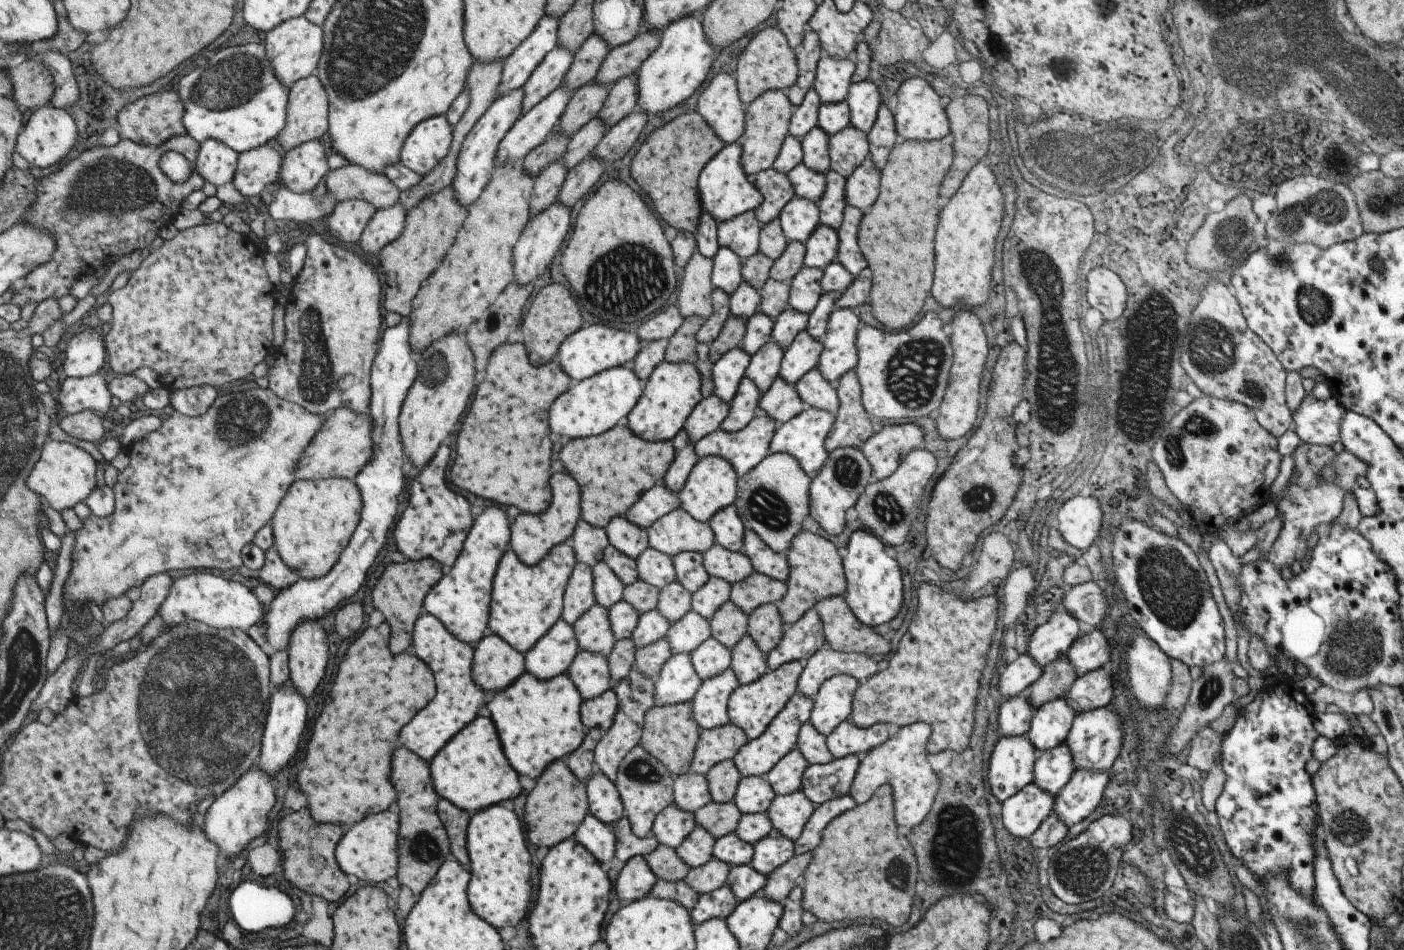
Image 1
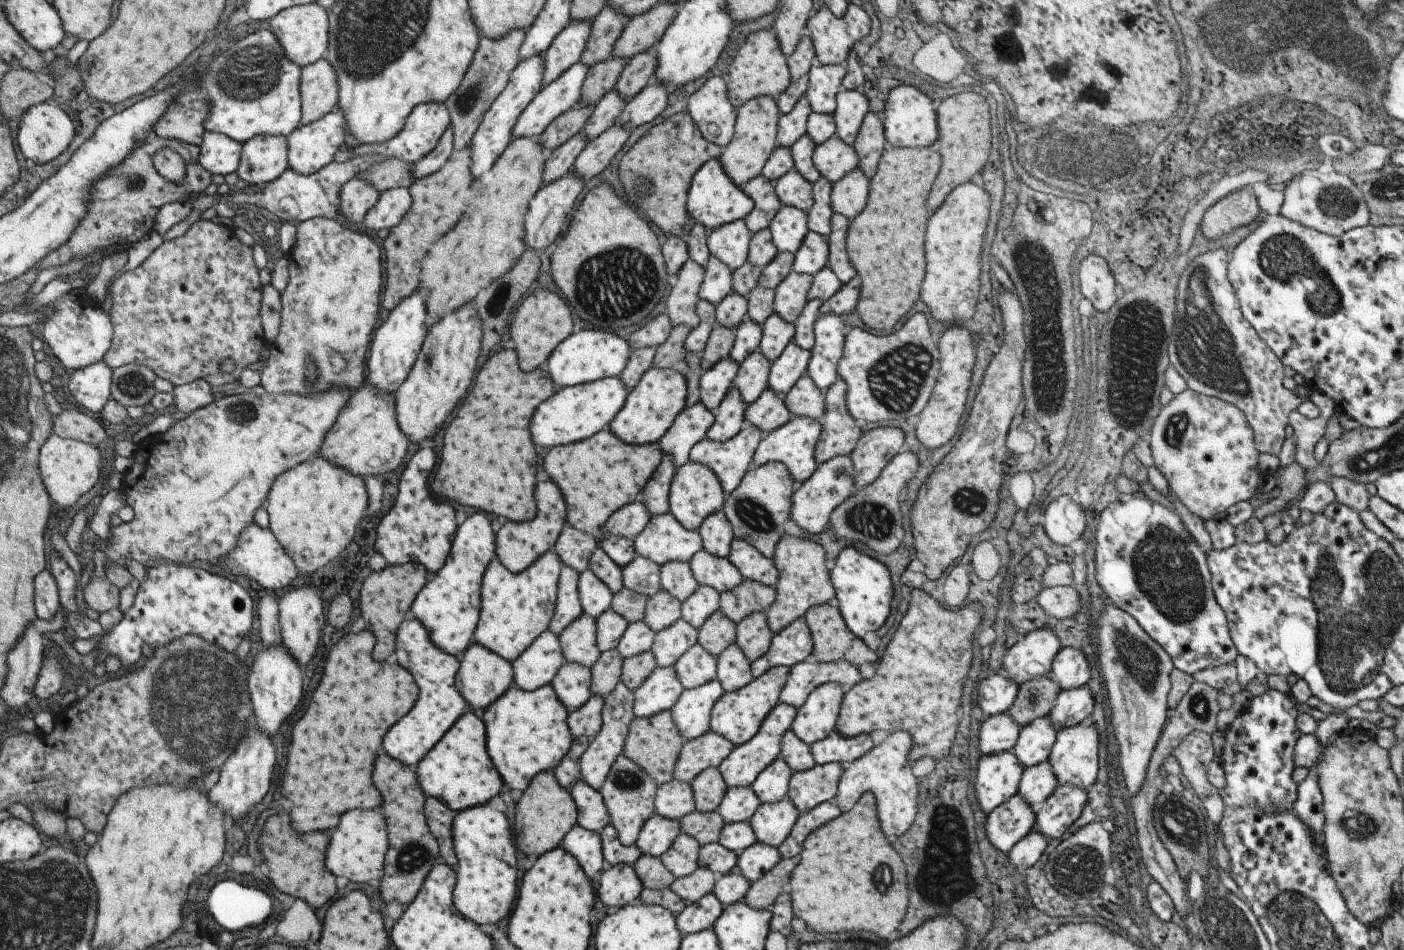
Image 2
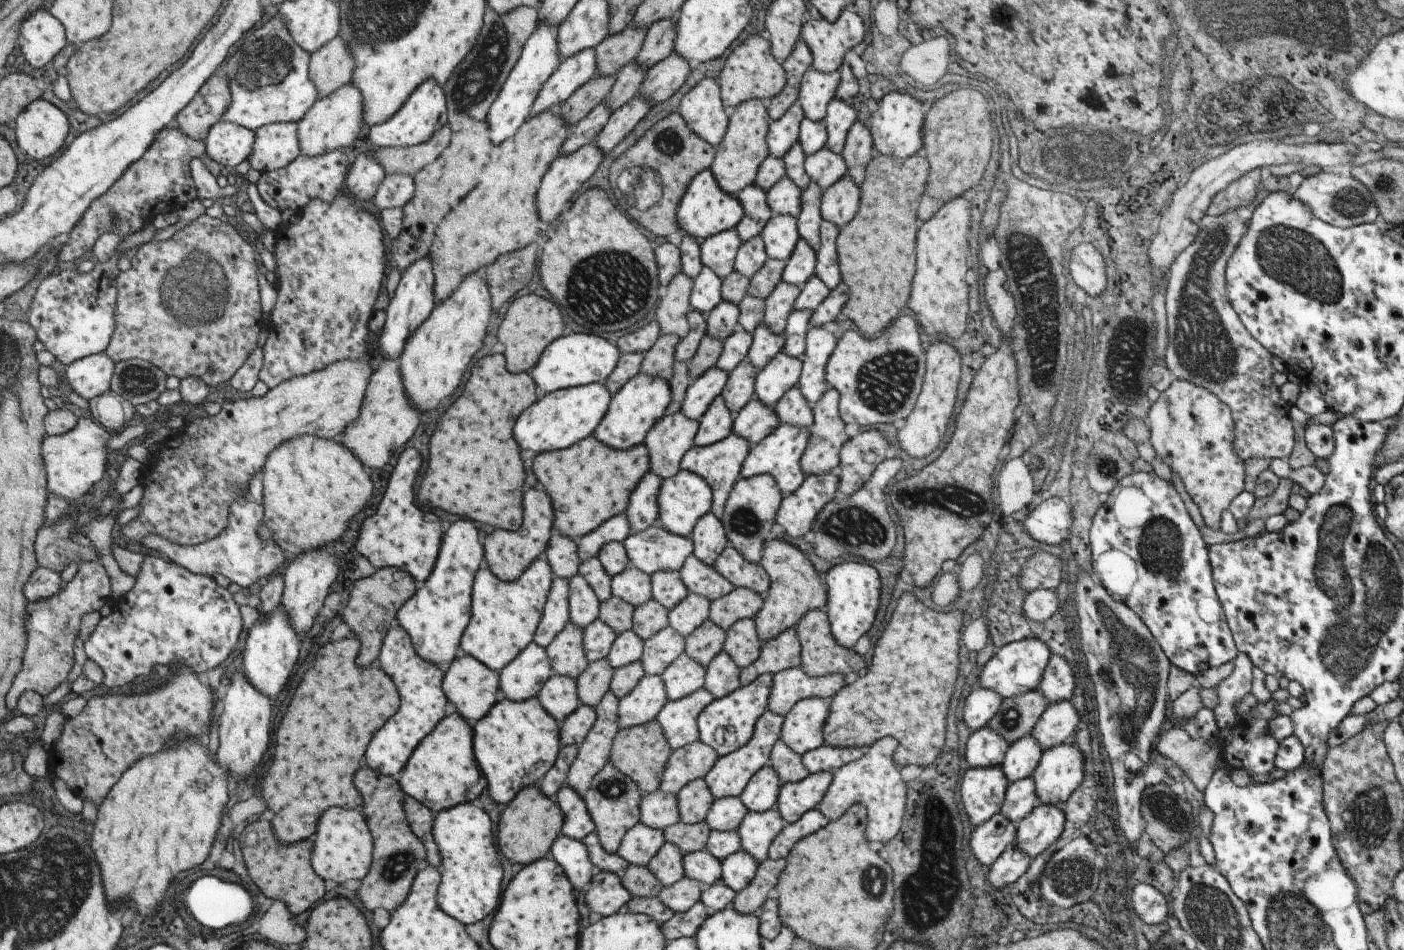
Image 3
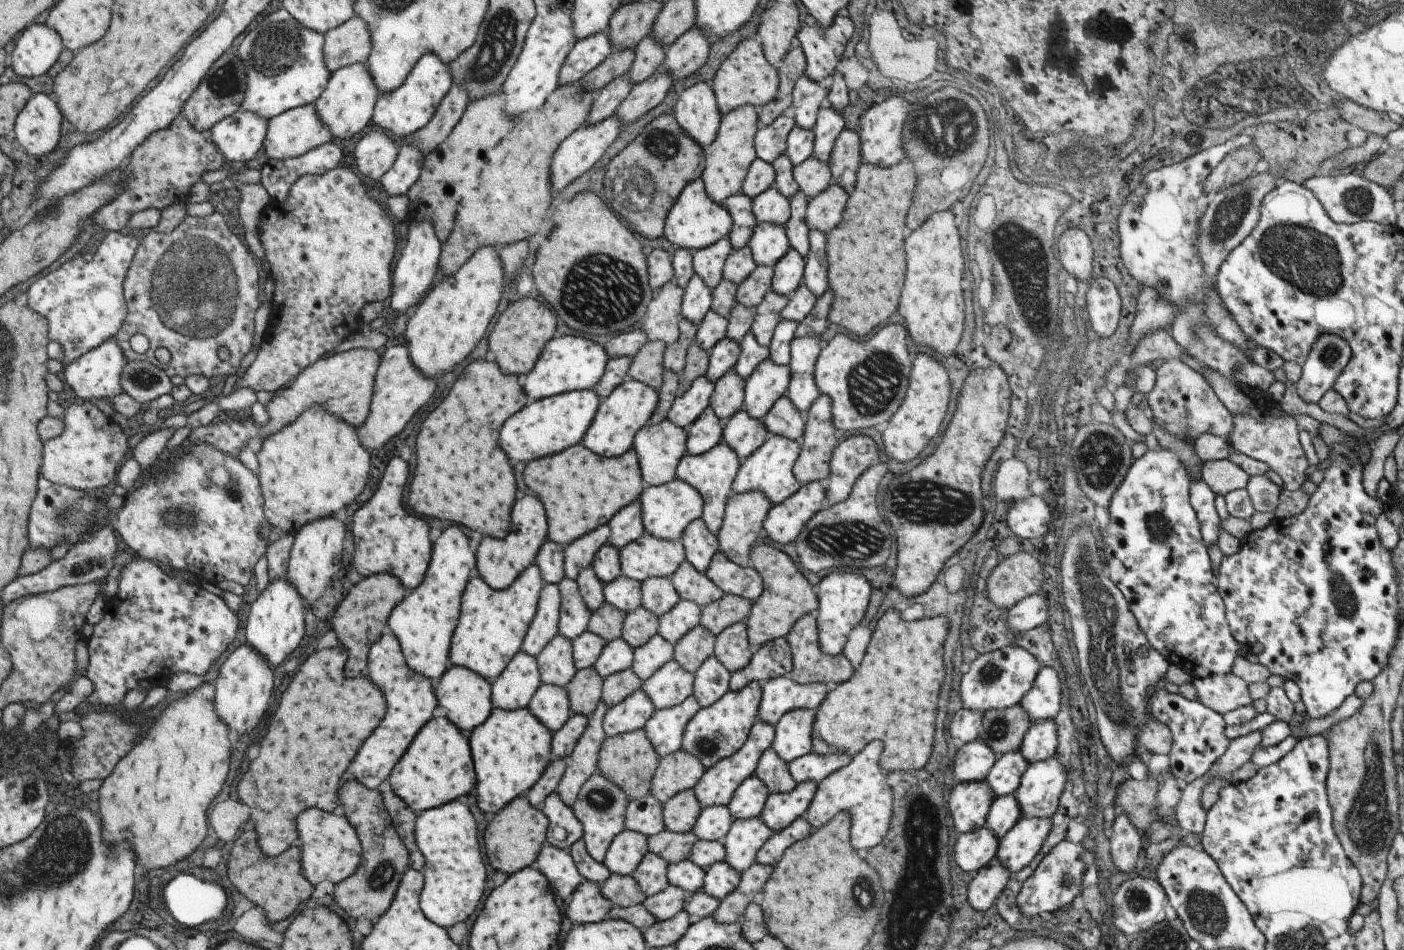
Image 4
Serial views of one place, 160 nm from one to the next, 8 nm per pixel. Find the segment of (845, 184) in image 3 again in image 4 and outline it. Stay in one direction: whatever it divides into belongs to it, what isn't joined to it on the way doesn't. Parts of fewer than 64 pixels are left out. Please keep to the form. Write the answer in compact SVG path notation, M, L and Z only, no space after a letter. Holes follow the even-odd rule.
M830 183L817 196L808 200L805 209L806 225L827 234L839 224L848 194L837 183Z

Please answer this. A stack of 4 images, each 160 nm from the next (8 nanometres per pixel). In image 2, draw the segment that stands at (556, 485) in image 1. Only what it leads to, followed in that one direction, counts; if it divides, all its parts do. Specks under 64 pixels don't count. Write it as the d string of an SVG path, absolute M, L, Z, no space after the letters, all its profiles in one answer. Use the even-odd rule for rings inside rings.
M541 480L535 486L535 502L537 502L537 516L529 522L505 522L496 532L495 558L512 573L525 570L537 560L545 551L549 551L557 540L561 529L566 524L565 504L561 498L559 488L551 480Z

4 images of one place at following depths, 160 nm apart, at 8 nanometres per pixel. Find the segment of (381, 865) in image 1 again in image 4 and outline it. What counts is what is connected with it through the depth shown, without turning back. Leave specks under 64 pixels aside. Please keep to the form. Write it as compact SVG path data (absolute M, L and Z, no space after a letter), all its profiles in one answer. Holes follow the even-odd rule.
M319 808L307 810L298 818L298 831L300 832L299 846L302 848L302 867L305 877L313 884L319 882L332 882L338 884L345 881L356 872L362 859L362 848L353 825L345 815L323 812Z

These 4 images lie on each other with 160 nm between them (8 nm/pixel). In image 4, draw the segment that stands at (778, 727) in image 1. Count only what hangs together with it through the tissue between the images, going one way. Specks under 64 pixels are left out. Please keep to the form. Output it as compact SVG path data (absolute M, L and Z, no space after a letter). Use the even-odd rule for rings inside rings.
M755 721L749 729L748 737L745 739L743 746L736 753L730 754L729 757L722 758L713 766L704 770L701 778L693 785L694 795L703 807L717 806L726 804L731 800L733 791L743 782L748 776L753 775L756 769L757 761L763 751L770 747L774 737L774 725Z

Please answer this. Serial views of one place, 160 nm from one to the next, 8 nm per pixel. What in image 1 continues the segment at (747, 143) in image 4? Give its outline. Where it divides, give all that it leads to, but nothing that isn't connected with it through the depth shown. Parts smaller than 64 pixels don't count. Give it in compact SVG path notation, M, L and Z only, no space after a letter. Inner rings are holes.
M768 90L744 106L744 129L739 144L742 148L740 163L750 179L761 171L771 169L782 142L788 135L793 106L780 90Z

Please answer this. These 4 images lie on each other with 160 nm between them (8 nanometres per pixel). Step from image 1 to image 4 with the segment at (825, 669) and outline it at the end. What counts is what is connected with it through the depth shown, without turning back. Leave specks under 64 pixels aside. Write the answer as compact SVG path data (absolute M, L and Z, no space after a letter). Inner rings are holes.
M783 675L761 684L757 721L774 725L778 718L793 709L816 709L827 694L825 683L796 683Z

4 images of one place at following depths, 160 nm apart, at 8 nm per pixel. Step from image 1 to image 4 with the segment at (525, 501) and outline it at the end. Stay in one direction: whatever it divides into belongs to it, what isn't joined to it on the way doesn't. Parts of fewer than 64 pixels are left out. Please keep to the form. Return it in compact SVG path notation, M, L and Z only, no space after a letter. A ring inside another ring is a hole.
M484 359L468 363L463 368L461 376L449 388L447 396L423 420L415 440L417 462L409 484L407 508L415 514L449 520L469 530L481 532L483 536L500 539L505 538L511 530L509 510L515 500L515 480L507 456L501 452L497 444L497 432L513 412L527 404L528 396L519 388L515 375L503 376L497 366L495 361L487 362Z

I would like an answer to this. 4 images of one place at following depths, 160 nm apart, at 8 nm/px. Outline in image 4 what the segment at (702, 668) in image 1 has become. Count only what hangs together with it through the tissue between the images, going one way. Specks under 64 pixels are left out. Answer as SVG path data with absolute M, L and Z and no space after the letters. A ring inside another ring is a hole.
M672 658L653 672L647 680L642 681L641 688L645 691L655 709L664 709L681 704L685 698L692 694L693 679L694 676L683 670Z

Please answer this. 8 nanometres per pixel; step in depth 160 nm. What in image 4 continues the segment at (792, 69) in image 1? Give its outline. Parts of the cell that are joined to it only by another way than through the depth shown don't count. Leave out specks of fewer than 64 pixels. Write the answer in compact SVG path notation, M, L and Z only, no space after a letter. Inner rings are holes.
M756 37L744 39L720 63L712 77L710 87L721 115L741 105L753 105L756 108L773 100L778 87L778 72L764 57L762 46Z

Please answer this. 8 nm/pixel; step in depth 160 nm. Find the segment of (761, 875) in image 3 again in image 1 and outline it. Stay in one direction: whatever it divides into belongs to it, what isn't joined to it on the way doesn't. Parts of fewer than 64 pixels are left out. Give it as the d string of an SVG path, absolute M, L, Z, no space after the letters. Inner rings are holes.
M812 852L794 854L766 876L765 886L759 894L773 902L781 902L790 893L790 890L799 883L804 868L807 868L811 857Z

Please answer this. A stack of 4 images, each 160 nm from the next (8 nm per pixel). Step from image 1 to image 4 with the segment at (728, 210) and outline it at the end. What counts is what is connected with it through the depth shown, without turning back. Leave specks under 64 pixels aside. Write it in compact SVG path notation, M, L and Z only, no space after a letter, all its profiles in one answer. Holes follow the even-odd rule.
M701 177L689 181L678 194L673 206L664 218L663 237L675 246L686 249L702 249L720 238L727 237L732 225L728 210L713 202L705 192Z

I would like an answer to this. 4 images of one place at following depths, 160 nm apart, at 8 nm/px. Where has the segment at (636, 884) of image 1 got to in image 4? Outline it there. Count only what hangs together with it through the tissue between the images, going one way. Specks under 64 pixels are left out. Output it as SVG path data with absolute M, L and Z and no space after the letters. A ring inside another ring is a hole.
M581 880L572 892L572 898L565 911L573 925L596 923L608 918L612 907L600 891L600 883Z

